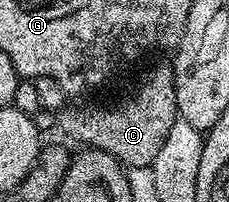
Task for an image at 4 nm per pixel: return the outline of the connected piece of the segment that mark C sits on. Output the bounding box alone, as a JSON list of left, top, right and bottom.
[55,63,178,169]

